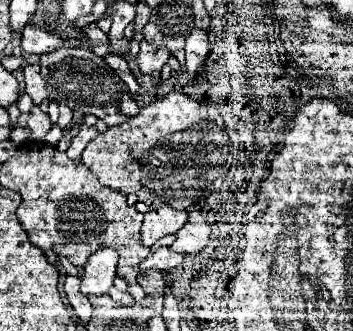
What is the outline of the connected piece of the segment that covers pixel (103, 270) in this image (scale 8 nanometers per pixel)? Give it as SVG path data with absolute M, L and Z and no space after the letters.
M98 249L82 267L80 291L84 295L104 295L114 285L118 253L114 249Z

